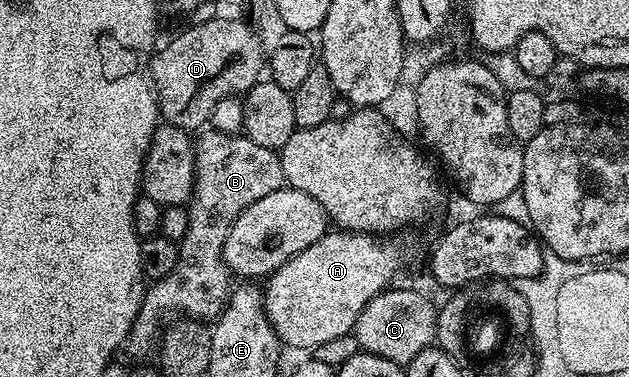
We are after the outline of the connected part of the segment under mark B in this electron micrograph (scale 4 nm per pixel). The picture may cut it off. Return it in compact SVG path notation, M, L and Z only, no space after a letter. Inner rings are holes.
M205 130L201 139L195 140L196 148L196 183L192 187L192 198L186 204L188 212L188 228L186 237L179 240L180 256L178 265L170 269L166 277L155 280L145 290L144 300L138 309L138 317L134 321L132 331L128 338L124 340L123 350L128 351L129 360L140 361L143 355L148 355L152 351L152 346L157 346L162 335L160 327L160 315L176 315L172 317L187 317L192 321L212 321L224 309L225 302L230 294L228 279L230 272L224 264L224 239L228 235L228 230L234 225L236 218L241 215L246 208L254 205L266 193L274 193L285 186L280 156L277 152L266 149L266 145L254 145L247 135L227 135L221 131Z

